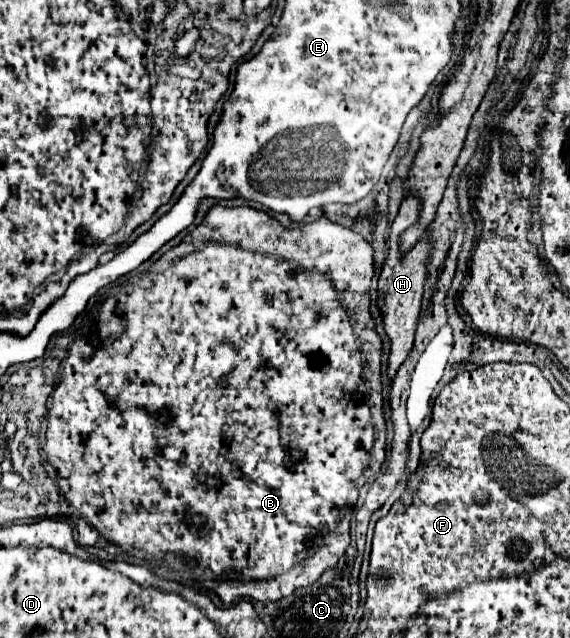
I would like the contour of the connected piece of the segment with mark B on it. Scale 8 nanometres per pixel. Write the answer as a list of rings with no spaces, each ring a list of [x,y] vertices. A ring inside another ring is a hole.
[[[215,204],[205,214],[203,222],[197,228],[193,228],[181,240],[179,246],[167,252],[167,260],[169,260],[169,254],[175,254],[173,258],[175,262],[167,262],[171,266],[165,272],[143,274],[137,280],[123,284],[115,296],[107,298],[101,304],[93,330],[89,330],[87,334],[79,334],[75,342],[71,344],[67,358],[61,362],[63,372],[59,376],[59,384],[53,392],[53,400],[49,406],[49,414],[47,414],[49,426],[45,434],[47,442],[43,450],[47,454],[47,462],[53,466],[61,494],[79,512],[77,520],[85,518],[77,526],[81,528],[79,538],[87,546],[97,546],[97,548],[107,546],[109,554],[117,554],[117,546],[121,546],[121,554],[139,556],[155,564],[155,570],[167,572],[169,568],[171,580],[179,584],[193,586],[195,582],[199,586],[199,576],[201,576],[205,586],[211,588],[225,604],[231,604],[235,598],[241,598],[241,592],[245,592],[245,580],[253,580],[249,582],[251,586],[255,586],[253,598],[277,602],[293,594],[297,588],[317,582],[325,570],[331,570],[337,566],[339,558],[345,554],[351,542],[349,524],[345,532],[339,532],[339,526],[341,526],[339,514],[351,520],[353,504],[347,502],[349,492],[355,487],[362,487],[371,479],[371,476],[380,472],[386,460],[387,426],[384,420],[383,396],[381,396],[383,386],[381,386],[381,376],[379,376],[383,342],[375,330],[375,322],[369,312],[371,310],[369,290],[371,290],[371,278],[375,274],[373,246],[361,234],[349,228],[343,228],[327,218],[319,218],[319,220],[313,220],[299,228],[289,230],[289,228],[283,228],[275,218],[271,218],[263,210],[257,210],[251,206],[225,208],[225,206]],[[317,534],[327,534],[327,536],[325,540],[321,540],[321,544],[313,546]],[[159,546],[169,546],[169,562],[165,562]]]

